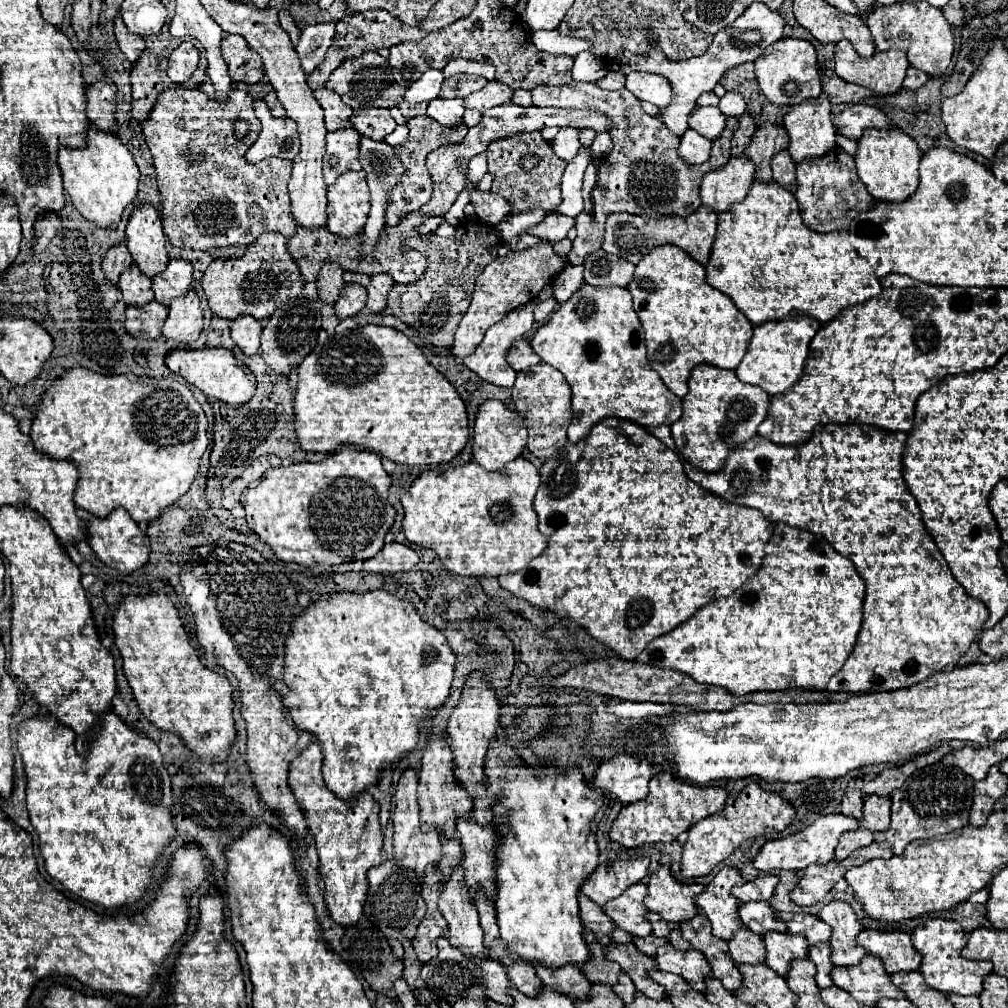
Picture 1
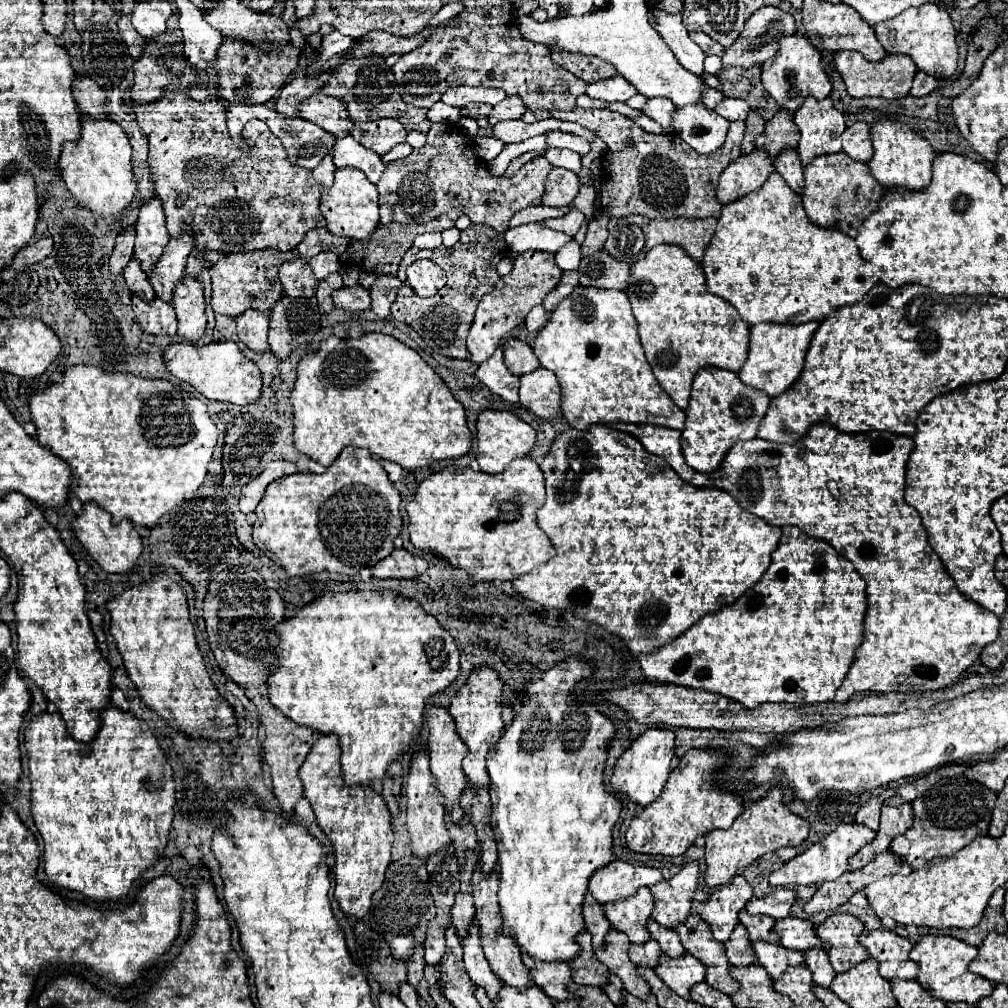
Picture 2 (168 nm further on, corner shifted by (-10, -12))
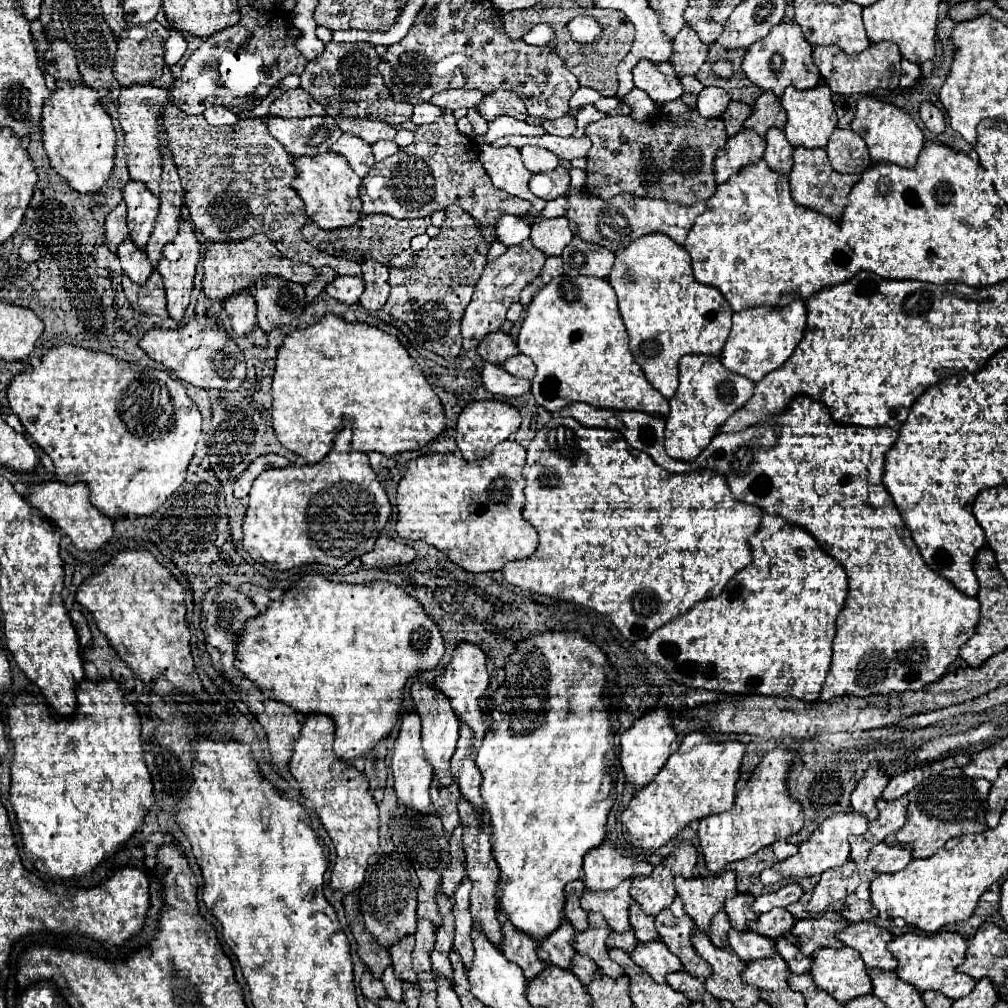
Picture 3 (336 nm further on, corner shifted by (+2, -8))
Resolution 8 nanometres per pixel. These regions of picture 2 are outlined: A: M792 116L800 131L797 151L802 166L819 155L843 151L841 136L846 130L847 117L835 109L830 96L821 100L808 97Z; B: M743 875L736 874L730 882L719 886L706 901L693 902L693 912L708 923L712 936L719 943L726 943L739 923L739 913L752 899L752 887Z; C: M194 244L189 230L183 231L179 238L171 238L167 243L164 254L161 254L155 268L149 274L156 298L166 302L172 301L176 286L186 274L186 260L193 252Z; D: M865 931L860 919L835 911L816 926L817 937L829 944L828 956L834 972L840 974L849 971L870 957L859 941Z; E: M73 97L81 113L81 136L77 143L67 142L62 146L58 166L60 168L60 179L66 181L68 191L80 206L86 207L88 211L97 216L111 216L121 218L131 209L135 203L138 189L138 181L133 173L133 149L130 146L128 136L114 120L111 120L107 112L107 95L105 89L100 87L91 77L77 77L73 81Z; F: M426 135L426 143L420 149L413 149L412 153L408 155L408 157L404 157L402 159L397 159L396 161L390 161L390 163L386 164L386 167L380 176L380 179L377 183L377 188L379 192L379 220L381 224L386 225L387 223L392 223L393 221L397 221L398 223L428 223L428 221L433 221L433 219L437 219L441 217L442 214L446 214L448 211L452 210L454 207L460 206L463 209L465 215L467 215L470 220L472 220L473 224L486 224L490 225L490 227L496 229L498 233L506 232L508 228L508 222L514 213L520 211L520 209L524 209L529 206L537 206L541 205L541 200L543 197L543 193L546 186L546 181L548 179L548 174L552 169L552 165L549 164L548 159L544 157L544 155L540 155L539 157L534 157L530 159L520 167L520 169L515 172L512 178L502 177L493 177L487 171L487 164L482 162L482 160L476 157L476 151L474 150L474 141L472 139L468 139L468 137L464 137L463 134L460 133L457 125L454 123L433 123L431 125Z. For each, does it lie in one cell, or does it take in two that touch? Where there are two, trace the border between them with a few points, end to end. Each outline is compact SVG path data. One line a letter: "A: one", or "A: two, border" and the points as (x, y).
A: one
B: one
C: one
D: one
E: two, border (81, 114), (96, 118), (109, 117)
F: one

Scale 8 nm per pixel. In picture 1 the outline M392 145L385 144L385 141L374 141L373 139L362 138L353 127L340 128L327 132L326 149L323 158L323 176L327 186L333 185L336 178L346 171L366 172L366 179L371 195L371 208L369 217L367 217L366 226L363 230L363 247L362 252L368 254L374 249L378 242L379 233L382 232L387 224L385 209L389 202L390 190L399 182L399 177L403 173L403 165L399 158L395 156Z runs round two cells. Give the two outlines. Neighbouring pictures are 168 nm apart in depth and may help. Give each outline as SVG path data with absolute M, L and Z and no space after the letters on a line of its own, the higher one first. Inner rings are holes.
M353 127L327 132L326 149L323 158L323 176L327 186L346 171L360 171L362 136Z
M362 138L361 140L361 156L359 159L362 164L362 170L366 172L366 179L371 195L371 208L369 217L367 217L366 226L363 230L363 247L362 252L368 254L371 249L374 249L378 242L379 233L382 232L387 224L385 217L385 209L389 202L390 190L393 189L399 182L399 177L403 173L403 165L399 158L395 156L392 145L385 144L385 141L374 141L373 139Z

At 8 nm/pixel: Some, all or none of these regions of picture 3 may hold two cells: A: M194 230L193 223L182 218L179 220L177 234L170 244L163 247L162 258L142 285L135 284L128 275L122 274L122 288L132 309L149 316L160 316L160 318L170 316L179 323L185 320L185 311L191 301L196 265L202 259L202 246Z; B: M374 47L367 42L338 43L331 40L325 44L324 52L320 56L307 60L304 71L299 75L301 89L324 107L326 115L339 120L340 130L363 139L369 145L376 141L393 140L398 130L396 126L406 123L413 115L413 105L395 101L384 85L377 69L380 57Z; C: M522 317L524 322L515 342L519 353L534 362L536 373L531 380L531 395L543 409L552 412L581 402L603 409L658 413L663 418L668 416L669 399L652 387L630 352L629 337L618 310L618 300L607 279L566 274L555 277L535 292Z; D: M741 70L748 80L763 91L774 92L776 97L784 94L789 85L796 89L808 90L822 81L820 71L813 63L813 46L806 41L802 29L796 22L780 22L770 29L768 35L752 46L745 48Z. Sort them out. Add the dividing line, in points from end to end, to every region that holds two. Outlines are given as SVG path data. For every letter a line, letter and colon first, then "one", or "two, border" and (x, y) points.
A: two, border (154, 268), (165, 288), (168, 315)
B: two, border (339, 120), (347, 117), (364, 117), (383, 120), (395, 127)
C: one
D: one

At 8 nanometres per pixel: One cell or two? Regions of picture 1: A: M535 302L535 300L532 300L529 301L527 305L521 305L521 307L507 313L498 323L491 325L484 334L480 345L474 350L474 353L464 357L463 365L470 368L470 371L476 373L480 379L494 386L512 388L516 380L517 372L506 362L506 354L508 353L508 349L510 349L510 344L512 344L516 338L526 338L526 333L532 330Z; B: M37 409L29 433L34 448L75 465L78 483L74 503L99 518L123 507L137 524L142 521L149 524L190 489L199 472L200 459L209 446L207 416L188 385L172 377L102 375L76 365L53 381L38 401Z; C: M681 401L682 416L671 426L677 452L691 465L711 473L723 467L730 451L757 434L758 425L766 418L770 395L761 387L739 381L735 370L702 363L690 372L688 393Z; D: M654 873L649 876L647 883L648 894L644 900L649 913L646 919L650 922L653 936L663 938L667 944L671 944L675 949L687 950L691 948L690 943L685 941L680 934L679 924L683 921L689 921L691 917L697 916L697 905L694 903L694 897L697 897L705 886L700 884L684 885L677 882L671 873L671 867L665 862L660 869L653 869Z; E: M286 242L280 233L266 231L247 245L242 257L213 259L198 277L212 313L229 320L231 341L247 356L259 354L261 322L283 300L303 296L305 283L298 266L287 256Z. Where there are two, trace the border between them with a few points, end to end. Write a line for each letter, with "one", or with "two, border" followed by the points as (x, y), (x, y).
A: one
B: one
C: one
D: two, border (649, 912), (656, 912), (664, 920), (678, 924)
E: two, border (261, 321), (254, 316), (243, 313), (229, 322)

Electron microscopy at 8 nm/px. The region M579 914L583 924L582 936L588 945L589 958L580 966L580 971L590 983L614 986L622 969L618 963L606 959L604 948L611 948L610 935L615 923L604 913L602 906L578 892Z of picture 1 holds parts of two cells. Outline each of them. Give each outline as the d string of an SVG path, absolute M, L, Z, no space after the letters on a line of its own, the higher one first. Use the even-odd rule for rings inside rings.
M578 892L578 904L583 928L589 929L602 946L611 948L610 935L615 929L615 923L604 913L602 906L582 892Z
M583 928L582 936L588 945L589 958L580 966L580 971L586 976L590 983L600 983L614 986L618 982L618 976L622 969L618 963L606 959L604 946L599 943L594 934L589 929Z

